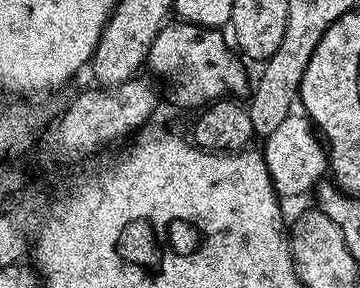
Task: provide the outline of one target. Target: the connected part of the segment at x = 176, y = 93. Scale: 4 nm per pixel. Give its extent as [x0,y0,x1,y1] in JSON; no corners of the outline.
[149,23,249,110]

